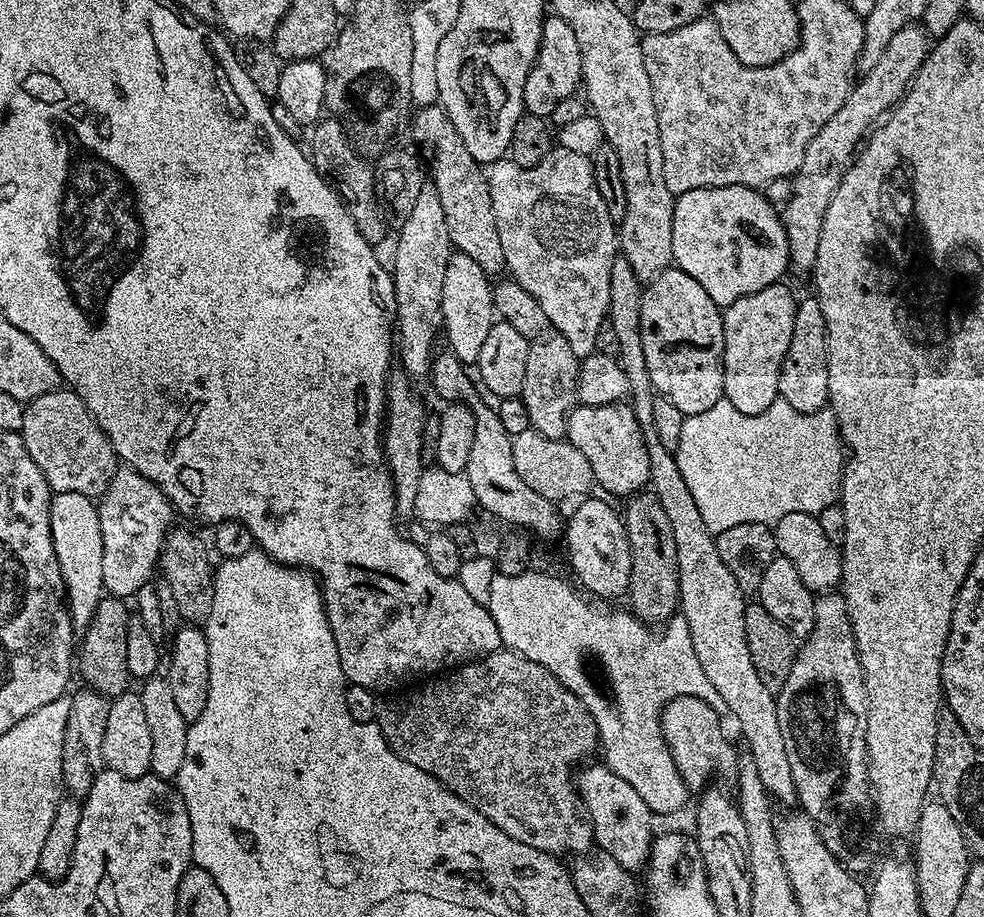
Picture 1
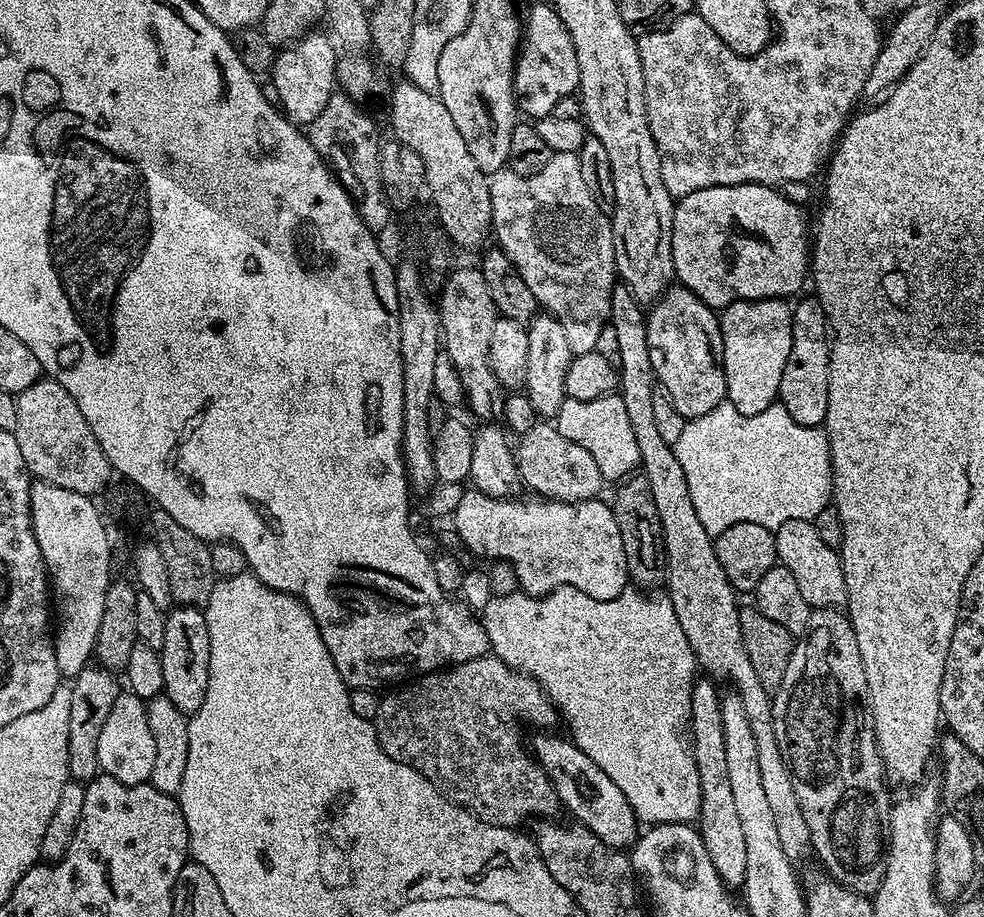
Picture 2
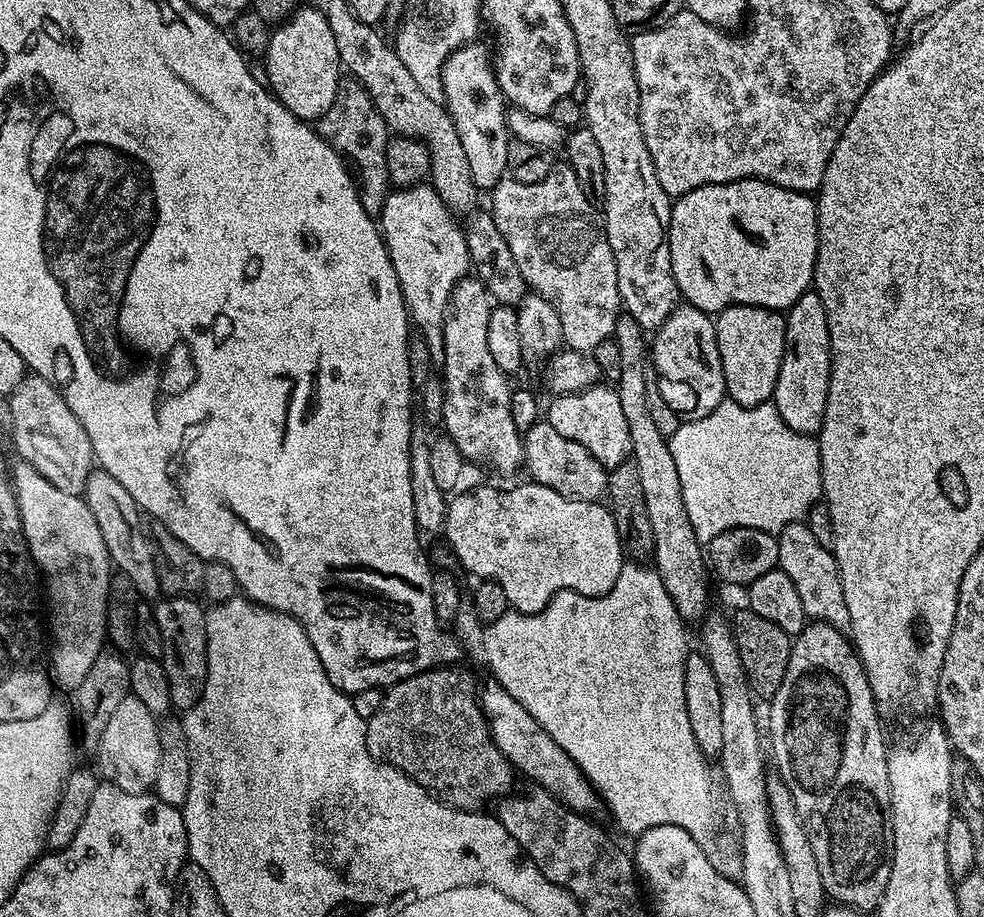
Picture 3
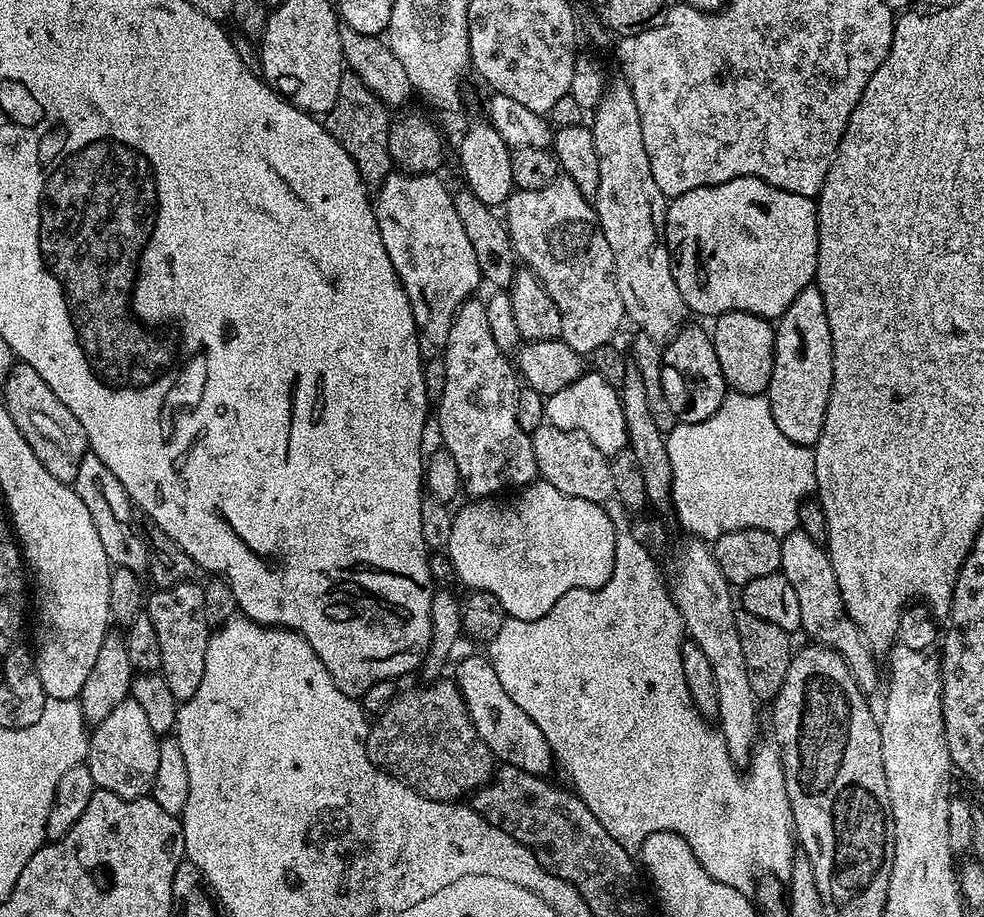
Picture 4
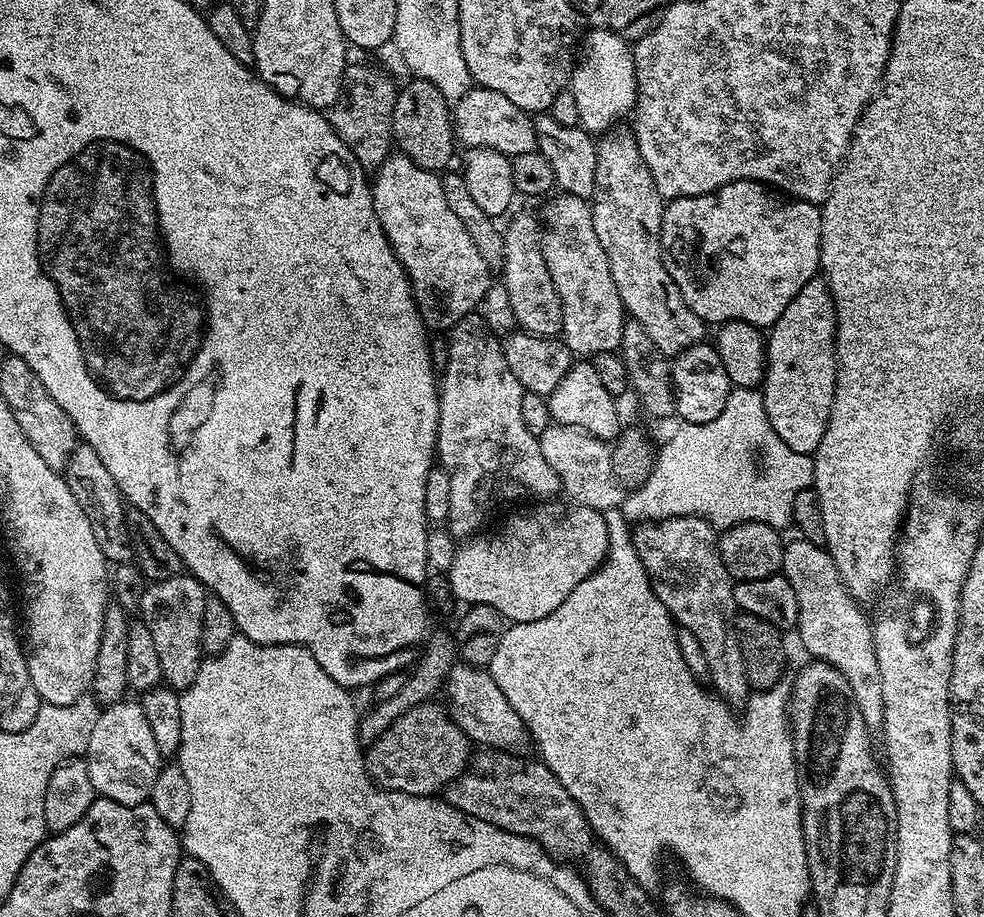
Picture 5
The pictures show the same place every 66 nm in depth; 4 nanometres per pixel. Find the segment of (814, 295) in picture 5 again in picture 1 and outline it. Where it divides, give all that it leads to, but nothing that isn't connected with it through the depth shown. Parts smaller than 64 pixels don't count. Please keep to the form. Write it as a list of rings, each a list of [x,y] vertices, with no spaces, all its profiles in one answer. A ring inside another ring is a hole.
[[[801,299],[794,314],[794,332],[782,362],[777,390],[779,399],[790,402],[802,414],[821,412],[828,404],[828,351],[826,350],[826,318],[822,306],[814,299]]]

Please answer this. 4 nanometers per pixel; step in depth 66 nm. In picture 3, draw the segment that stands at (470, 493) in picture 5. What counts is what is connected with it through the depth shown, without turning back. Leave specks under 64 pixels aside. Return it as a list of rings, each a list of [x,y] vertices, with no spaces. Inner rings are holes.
[[[469,274],[454,286],[448,303],[448,313],[444,319],[445,358],[442,365],[442,377],[445,386],[445,408],[443,431],[451,437],[465,461],[476,464],[488,464],[496,472],[512,472],[524,463],[524,442],[522,434],[514,426],[510,414],[510,398],[514,391],[508,385],[509,373],[498,370],[494,357],[490,355],[490,345],[486,339],[486,330],[490,326],[490,314],[494,307],[492,295],[486,290],[484,281]]]

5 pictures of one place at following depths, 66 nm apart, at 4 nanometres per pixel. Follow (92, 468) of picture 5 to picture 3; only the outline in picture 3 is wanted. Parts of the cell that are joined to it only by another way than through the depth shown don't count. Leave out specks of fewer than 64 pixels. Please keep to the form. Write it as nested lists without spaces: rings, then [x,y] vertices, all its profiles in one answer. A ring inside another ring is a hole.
[[[101,468],[93,469],[82,493],[90,512],[98,523],[99,532],[106,543],[109,559],[134,583],[137,595],[144,600],[154,600],[161,595],[157,574],[156,554],[145,530],[141,513],[130,492],[113,475]]]

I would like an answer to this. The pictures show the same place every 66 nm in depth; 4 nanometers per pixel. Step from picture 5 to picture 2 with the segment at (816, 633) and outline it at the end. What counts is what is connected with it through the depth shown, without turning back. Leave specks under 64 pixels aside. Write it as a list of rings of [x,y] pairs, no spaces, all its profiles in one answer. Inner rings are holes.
[[[791,520],[782,522],[774,530],[776,559],[798,581],[798,590],[811,608],[840,608],[847,605],[848,595],[844,589],[844,571],[839,551],[822,542],[813,521]]]

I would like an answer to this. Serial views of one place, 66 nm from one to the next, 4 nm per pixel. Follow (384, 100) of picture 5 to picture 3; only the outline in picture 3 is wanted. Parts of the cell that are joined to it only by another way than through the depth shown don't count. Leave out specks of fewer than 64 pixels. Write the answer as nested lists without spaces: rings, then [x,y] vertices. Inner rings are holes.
[[[351,78],[341,79],[338,94],[334,94],[334,106],[330,106],[330,110],[326,110],[326,114],[322,114],[322,118],[315,121],[314,127],[319,132],[320,137],[327,140],[328,145],[335,152],[340,153],[350,165],[351,171],[354,173],[354,179],[360,189],[360,201],[369,216],[373,218],[379,217],[390,191],[390,181],[386,170],[386,146],[390,139],[390,133],[382,114],[378,114],[370,94],[358,81]]]

